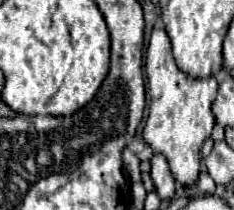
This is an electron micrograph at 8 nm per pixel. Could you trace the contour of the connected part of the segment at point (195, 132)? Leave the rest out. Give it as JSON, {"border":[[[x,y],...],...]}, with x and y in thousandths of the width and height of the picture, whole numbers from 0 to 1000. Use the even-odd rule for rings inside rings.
{"border":[[[692,124],[650,143],[650,181],[624,238],[624,362],[641,419],[641,543],[615,590],[615,676],[718,762],[726,819],[778,886],[829,886],[855,838],[855,705],[897,657],[915,610],[906,486],[923,467],[923,371],[803,371],[744,295],[718,162]]]}

